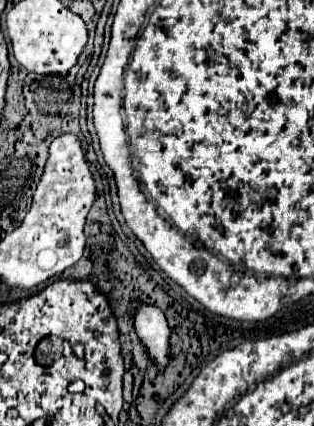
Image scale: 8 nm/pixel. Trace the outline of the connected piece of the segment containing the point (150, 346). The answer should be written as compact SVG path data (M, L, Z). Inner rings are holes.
M141 306L135 314L135 330L147 352L163 368L169 362L169 336L171 336L163 312L155 306Z

